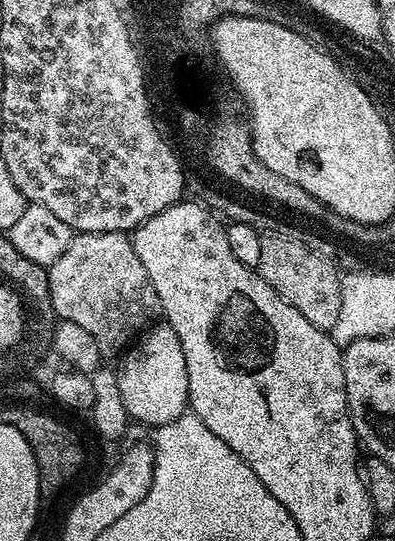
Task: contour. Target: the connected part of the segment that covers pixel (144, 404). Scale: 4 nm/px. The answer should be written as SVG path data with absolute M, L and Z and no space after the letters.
M158 326L148 327L134 340L133 346L126 352L128 363L117 371L121 401L128 416L134 422L136 419L139 423L148 423L151 429L158 429L173 421L178 415L184 414L188 406L187 370L185 353L181 353L181 340L171 327Z

